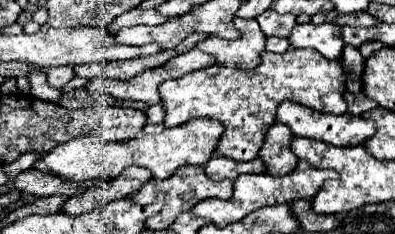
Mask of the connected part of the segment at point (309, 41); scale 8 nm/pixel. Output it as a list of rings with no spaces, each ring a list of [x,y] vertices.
[[[330,23],[294,25],[288,41],[290,41],[290,47],[296,47],[296,49],[312,47],[318,53],[322,53],[326,59],[340,59],[342,47],[344,47],[344,41],[340,37],[340,27]]]

